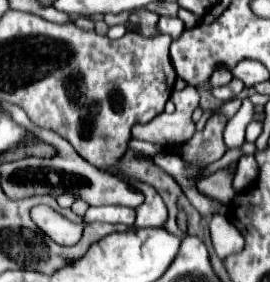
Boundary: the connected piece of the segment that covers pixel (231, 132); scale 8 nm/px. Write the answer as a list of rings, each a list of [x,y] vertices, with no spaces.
[[[250,99],[242,101],[240,111],[228,121],[226,129],[224,129],[224,143],[226,147],[240,147],[244,143],[244,129],[246,125],[254,119],[254,103]]]

